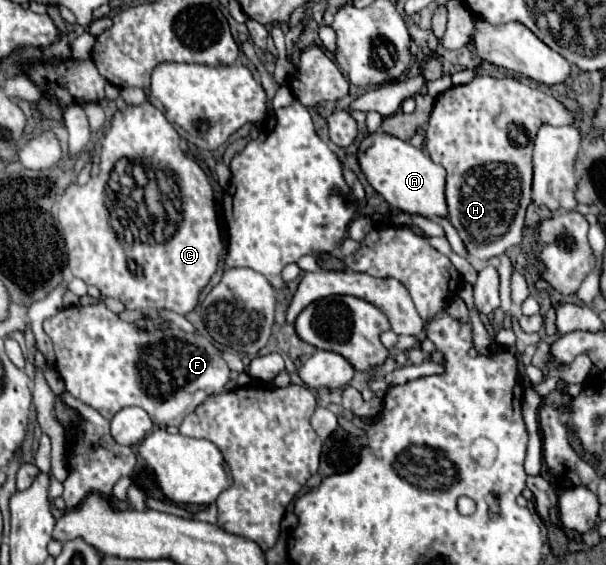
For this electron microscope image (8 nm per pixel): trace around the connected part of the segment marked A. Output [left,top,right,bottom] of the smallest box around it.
[358,132,448,218]

